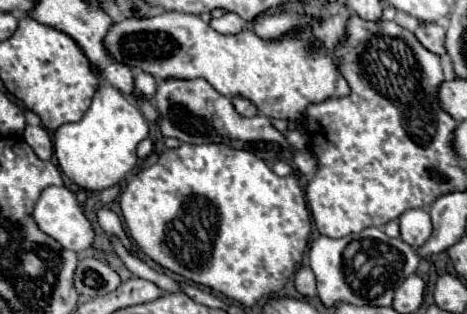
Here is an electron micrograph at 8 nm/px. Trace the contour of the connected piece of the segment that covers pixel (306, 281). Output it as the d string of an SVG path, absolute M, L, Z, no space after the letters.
M301 267L297 273L295 273L295 289L303 295L303 297L315 297L317 291L315 291L315 275L309 267Z

